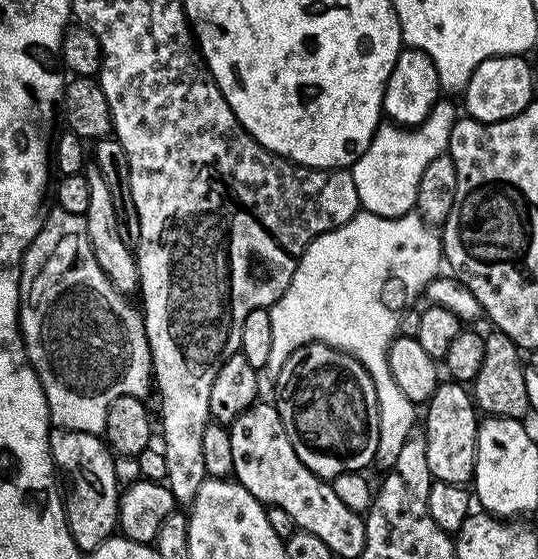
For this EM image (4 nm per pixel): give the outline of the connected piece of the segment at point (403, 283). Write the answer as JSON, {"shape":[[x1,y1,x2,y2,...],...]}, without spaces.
{"shape":[[358,211,354,218,345,222,340,228,321,234,298,257,291,285,276,304,271,305,271,321,273,322,273,343,269,349,269,362,265,369,268,377,279,375,281,366,285,366,285,358,293,350,306,344,328,344,347,352,373,378,373,386,377,390,377,410,379,411,379,441,375,459,380,469,386,470,393,462,397,462,397,454,401,446,416,431,415,412,417,405,409,402,405,394,397,387,397,382,389,374,389,346,399,335,398,322,401,314,416,303,418,296,424,295,427,284,440,275,439,267,444,267,443,241,440,233,432,225,427,224,418,214,385,218,372,212]]}

